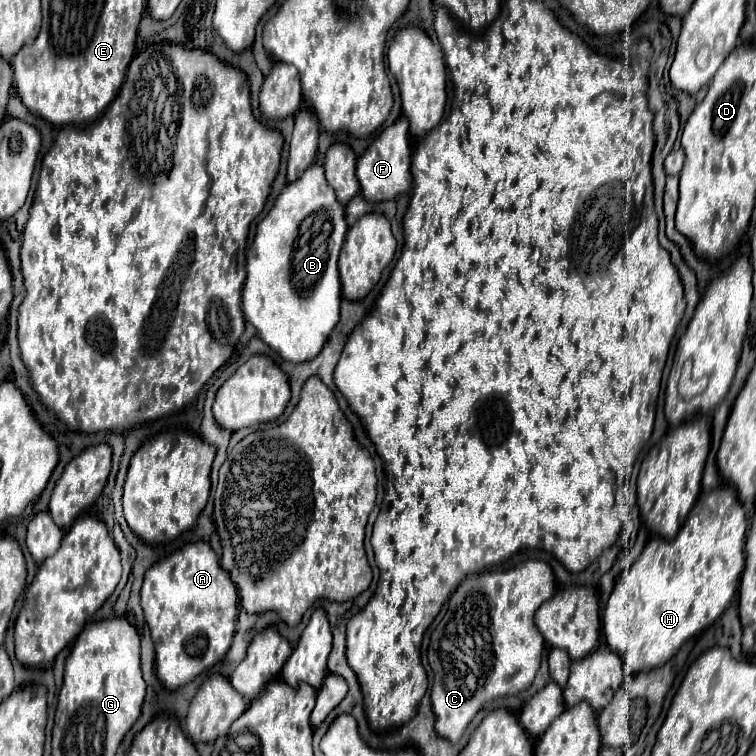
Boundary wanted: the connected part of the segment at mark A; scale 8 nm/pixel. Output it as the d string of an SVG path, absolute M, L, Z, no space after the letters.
M196 541L184 545L146 571L142 585L142 609L156 647L156 675L168 691L176 691L178 687L188 685L202 671L224 659L236 633L238 591L230 575L220 567L214 549L206 541Z

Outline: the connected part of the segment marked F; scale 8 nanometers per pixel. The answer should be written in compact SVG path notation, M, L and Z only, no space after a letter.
M398 117L394 125L382 131L382 135L364 151L356 165L356 177L360 181L362 197L370 203L390 201L406 193L412 185L410 177L410 143L408 143L408 119Z

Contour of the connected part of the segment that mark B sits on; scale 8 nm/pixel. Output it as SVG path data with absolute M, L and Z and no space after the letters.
M312 163L312 167L308 167L308 171L304 171L304 175L296 181L296 183L290 183L282 189L282 193L278 195L274 207L270 209L270 213L258 223L258 229L256 229L256 237L254 237L254 243L252 243L252 251L246 253L246 281L244 281L244 289L242 289L242 309L244 309L244 317L258 329L260 337L274 349L282 355L282 359L290 361L290 363L304 363L304 361L310 361L314 359L320 349L324 347L324 343L328 341L328 335L332 333L332 329L336 327L336 323L340 321L340 301L342 301L342 287L340 287L340 277L338 277L338 255L342 251L342 245L344 245L344 239L346 239L346 233L348 233L348 225L346 225L346 219L344 219L344 207L338 203L332 187L328 187L328 181L324 177L324 167L320 163Z

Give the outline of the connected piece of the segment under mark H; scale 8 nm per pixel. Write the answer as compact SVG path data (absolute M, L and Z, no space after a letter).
M720 487L702 499L702 511L698 511L696 503L674 539L654 537L648 541L636 563L620 575L602 615L608 647L622 657L626 675L650 671L652 667L666 663L676 655L684 641L710 627L728 609L736 597L738 577L744 569L744 539L746 515L742 503L732 487Z

